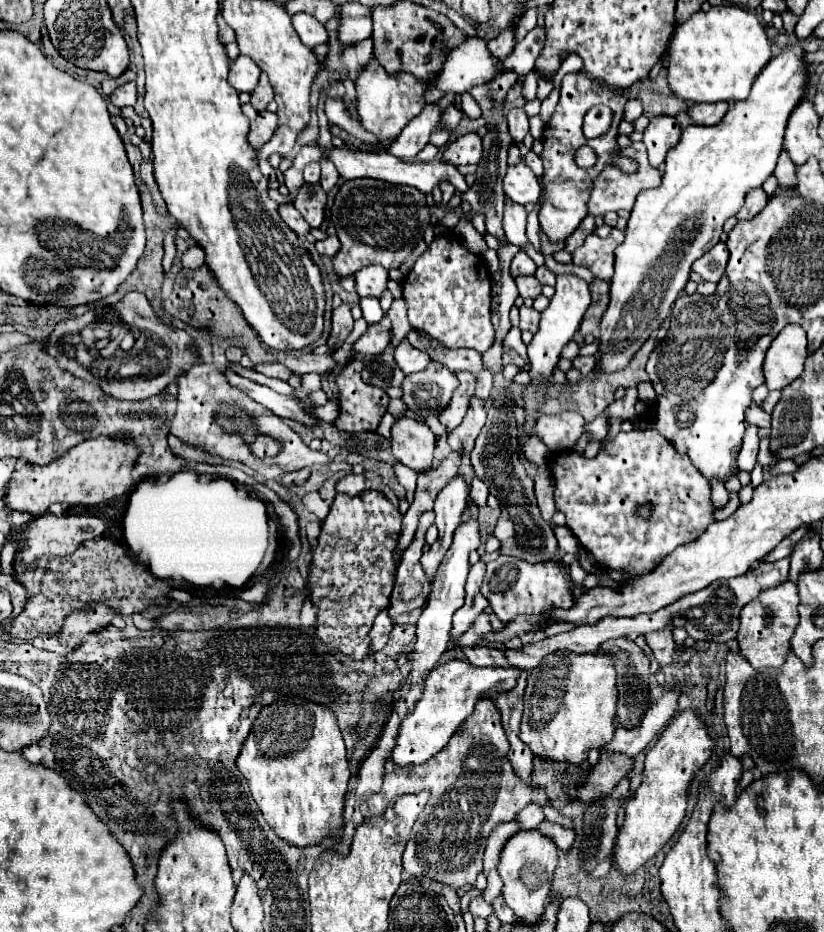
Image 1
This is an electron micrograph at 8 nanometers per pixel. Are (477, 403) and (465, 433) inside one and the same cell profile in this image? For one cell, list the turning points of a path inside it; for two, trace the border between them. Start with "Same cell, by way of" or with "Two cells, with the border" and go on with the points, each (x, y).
Same cell, by way of (472, 425)

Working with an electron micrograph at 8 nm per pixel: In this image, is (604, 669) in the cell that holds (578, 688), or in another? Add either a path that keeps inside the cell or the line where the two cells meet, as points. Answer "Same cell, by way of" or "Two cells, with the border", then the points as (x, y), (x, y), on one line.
Same cell, by way of (590, 676)

